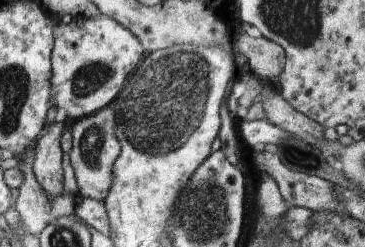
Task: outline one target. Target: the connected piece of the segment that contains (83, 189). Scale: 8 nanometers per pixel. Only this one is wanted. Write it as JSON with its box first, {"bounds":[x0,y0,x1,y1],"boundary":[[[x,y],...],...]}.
{"bounds":[69,107,121,201],"boundary":[[[107,107],[97,113],[82,117],[72,127],[72,148],[69,151],[80,197],[104,201],[112,184],[112,167],[119,157],[121,146],[115,130],[115,112]]]}

